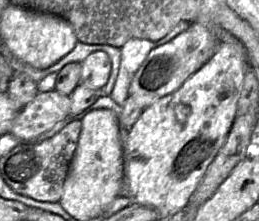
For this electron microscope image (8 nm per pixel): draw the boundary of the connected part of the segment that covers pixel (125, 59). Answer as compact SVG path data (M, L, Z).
M178 22L163 38L158 41L146 39L130 39L122 47L119 73L115 81L110 97L120 106L128 98L128 90L132 78L149 52L171 41L180 33L188 29L192 22Z

